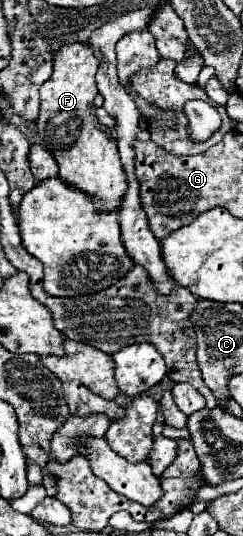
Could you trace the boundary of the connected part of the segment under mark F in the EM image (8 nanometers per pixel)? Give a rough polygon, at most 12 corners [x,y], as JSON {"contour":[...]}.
{"contour":[[63,45],[39,89],[39,143],[63,181],[119,211],[127,175],[97,123],[99,61]]}

